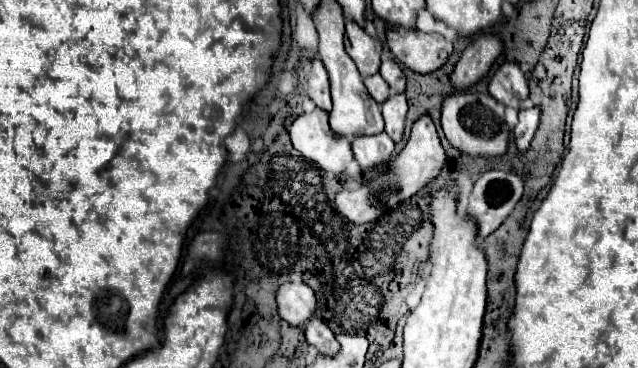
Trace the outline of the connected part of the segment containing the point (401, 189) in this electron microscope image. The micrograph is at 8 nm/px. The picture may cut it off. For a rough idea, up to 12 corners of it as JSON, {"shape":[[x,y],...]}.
{"shape":[[428,116],[404,150],[336,206],[356,224],[374,222],[440,172],[446,154]]}

